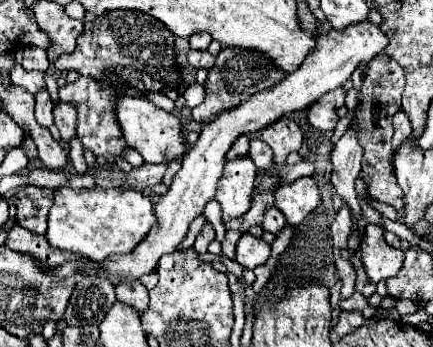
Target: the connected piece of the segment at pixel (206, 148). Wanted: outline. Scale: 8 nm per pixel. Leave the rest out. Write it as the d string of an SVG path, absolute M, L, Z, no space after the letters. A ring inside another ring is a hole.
M357 23L351 25L343 31L327 31L321 33L317 37L317 45L315 49L305 57L303 65L289 73L281 83L277 83L271 89L265 89L261 93L255 93L253 97L249 97L247 101L243 101L239 107L231 109L231 111L223 111L215 121L207 123L203 127L203 131L199 133L199 139L195 145L189 145L189 149L183 155L183 167L179 169L179 173L175 175L169 193L165 197L161 197L155 205L155 217L157 223L151 227L151 231L147 233L147 237L127 255L109 255L105 261L95 263L91 259L77 259L77 261L67 261L55 269L45 269L43 261L35 257L35 263L39 269L43 269L43 273L49 273L57 279L67 279L71 275L77 273L87 273L93 277L103 277L109 279L113 285L125 283L125 281L137 281L143 275L149 275L157 269L157 263L161 259L161 255L167 253L175 253L177 247L183 243L189 223L203 213L205 205L209 199L215 197L217 191L217 181L223 175L223 165L225 165L225 153L229 151L229 147L233 145L233 141L239 135L245 133L257 133L265 127L269 127L271 123L275 123L277 119L281 119L285 113L295 113L301 111L305 107L309 107L311 103L315 103L315 99L319 99L321 95L325 95L327 91L341 87L351 73L359 67L359 63L367 63L371 61L377 53L381 53L387 45L387 37L381 31L379 25L373 23Z

